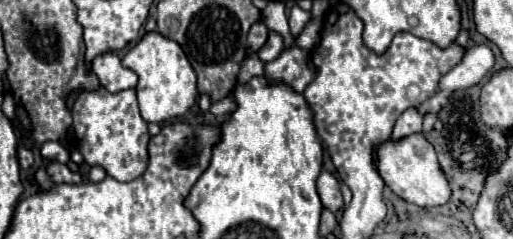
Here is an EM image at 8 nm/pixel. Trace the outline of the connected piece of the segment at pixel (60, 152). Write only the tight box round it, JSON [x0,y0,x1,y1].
[41,141,69,163]

